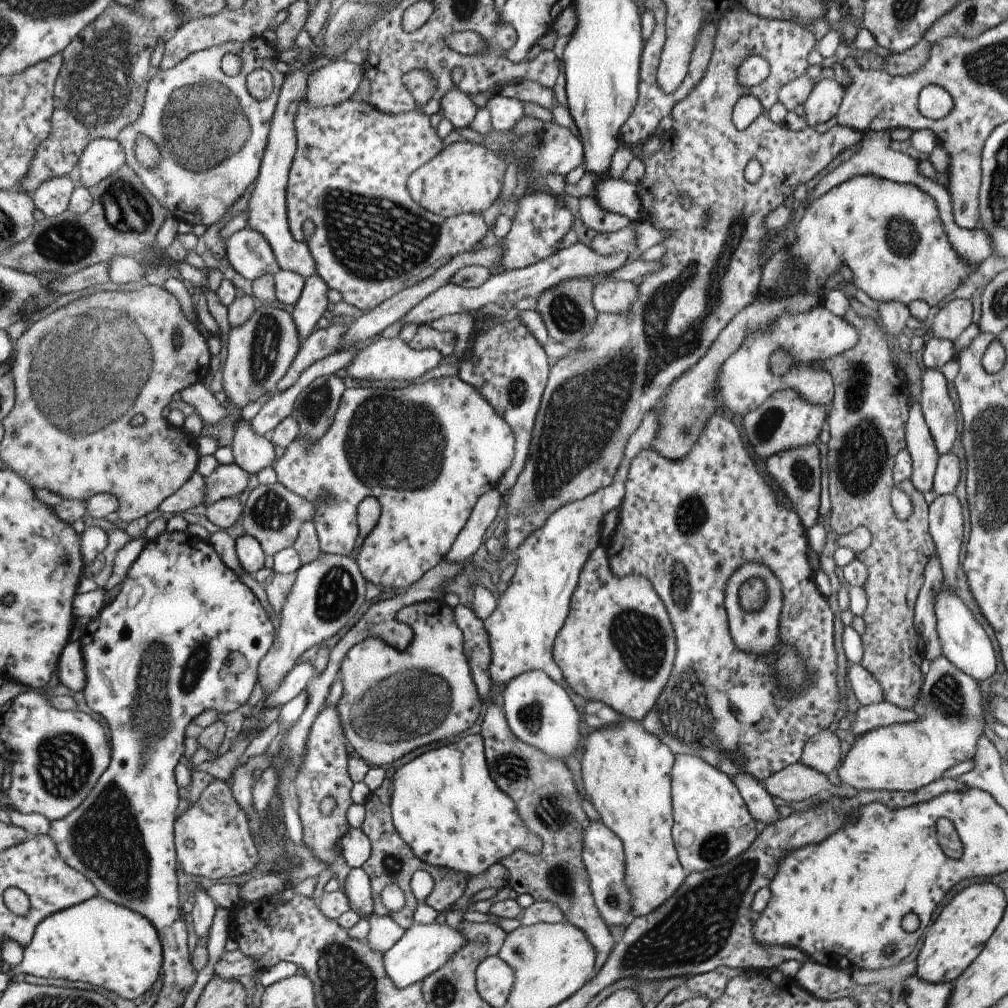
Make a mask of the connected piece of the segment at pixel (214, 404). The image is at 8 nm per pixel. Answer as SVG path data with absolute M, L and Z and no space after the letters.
M200 381L180 392L181 400L190 404L205 424L214 424L226 414L211 391Z

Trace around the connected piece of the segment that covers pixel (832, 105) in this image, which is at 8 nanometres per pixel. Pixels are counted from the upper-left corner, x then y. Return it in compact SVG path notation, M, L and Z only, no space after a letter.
M834 78L816 82L803 103L806 126L813 129L834 117L843 93L842 86Z

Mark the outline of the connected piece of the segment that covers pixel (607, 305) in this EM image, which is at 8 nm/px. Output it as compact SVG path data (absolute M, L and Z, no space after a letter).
M613 278L593 283L591 300L599 313L619 314L635 302L638 288L632 281Z

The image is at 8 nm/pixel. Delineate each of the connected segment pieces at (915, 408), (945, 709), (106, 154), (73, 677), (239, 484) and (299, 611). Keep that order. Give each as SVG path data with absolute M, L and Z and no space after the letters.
M910 396L908 402L908 417L904 426L905 449L912 466L908 479L917 492L925 494L932 490L932 478L939 454L925 424L920 404Z
M941 655L930 662L928 671L922 677L919 699L924 700L924 706L915 723L879 727L855 736L854 743L837 768L840 782L858 791L916 791L941 778L943 771L955 763L973 759L977 739L983 734L985 725L981 718L985 698L979 692L977 681L963 674Z
M99 137L90 140L76 164L79 182L89 189L123 164L124 152L115 139Z
M77 640L67 642L56 664L58 684L71 692L82 692L85 686L85 669L80 644Z
M235 463L231 465L217 465L211 474L203 477L205 483L206 502L211 504L219 499L237 497L247 486L249 473L240 469Z
M320 552L311 562L301 565L295 574L294 583L278 612L278 625L272 645L258 662L256 679L263 692L263 699L278 688L305 650L325 642L345 624L349 624L365 601L366 580L351 557Z

